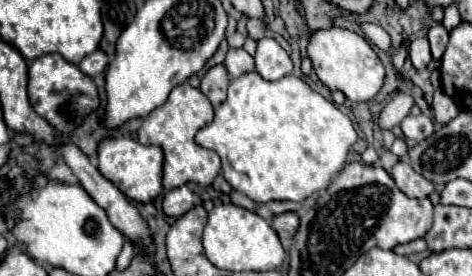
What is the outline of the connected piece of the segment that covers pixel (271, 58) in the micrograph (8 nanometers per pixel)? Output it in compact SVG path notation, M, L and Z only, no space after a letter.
M274 38L258 40L254 60L256 60L256 72L264 80L280 80L292 74L292 60L288 52Z

